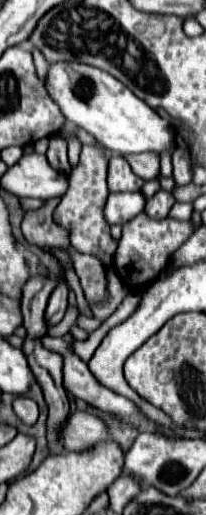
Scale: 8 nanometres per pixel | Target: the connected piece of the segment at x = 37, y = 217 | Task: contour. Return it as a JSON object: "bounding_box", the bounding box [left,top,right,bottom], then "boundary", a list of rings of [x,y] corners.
{"bounding_box":[22,197,70,251],"boundary":[[[60,197],[46,199],[44,205],[36,211],[26,211],[22,219],[22,233],[30,245],[40,249],[44,247],[60,247],[68,251],[70,247],[70,233],[66,227],[54,221],[54,209],[60,203]]]}

